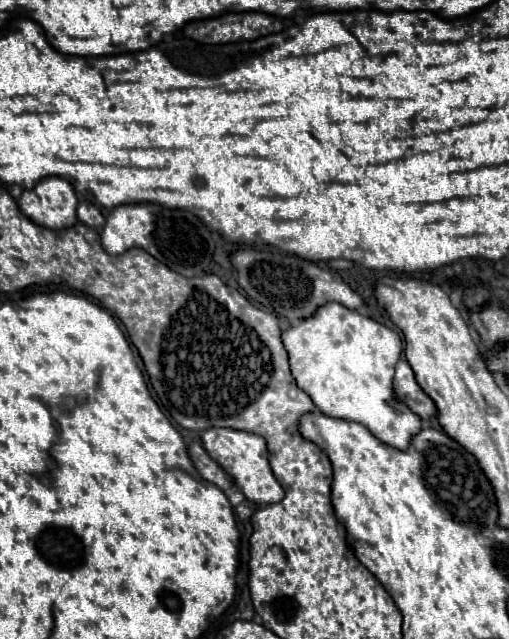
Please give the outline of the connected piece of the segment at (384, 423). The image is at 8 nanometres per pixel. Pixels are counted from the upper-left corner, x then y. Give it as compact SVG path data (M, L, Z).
M327 302L327 306L319 306L319 310L315 310L311 318L301 318L297 326L289 326L287 330L283 330L281 340L289 354L289 364L297 386L309 394L313 404L323 414L359 422L381 442L387 442L389 446L395 446L399 450L407 450L411 436L421 430L421 418L413 414L405 404L397 404L393 396L395 364L403 351L403 341L397 330L387 328L385 324L363 316L357 310L345 308L339 302Z

